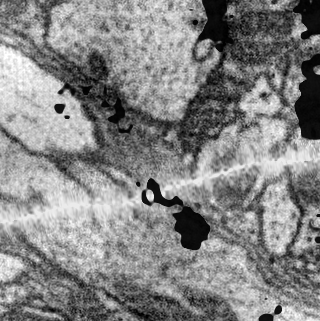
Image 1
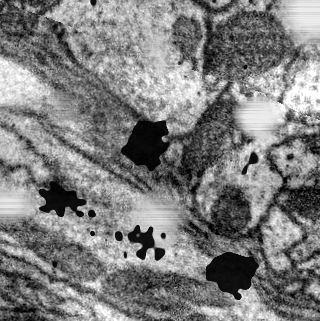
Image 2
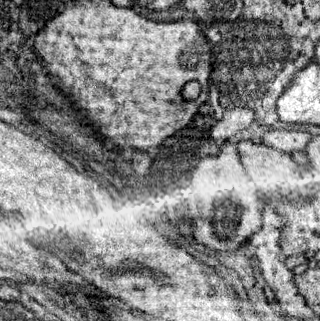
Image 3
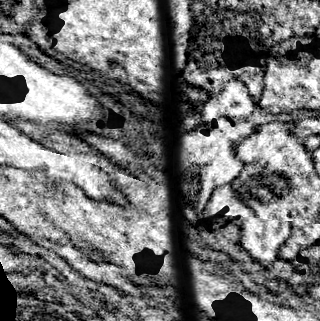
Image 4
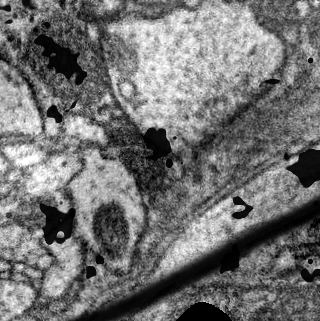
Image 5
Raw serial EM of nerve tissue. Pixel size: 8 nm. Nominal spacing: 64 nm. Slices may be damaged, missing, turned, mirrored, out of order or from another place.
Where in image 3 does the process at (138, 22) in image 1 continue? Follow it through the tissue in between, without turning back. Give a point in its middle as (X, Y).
(120, 69)

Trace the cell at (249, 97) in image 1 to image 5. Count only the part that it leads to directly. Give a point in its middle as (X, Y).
(80, 127)

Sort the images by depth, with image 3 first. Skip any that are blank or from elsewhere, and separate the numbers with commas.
3, 5, 2, 4, 1

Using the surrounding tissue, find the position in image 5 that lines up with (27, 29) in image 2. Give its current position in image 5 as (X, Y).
(316, 40)

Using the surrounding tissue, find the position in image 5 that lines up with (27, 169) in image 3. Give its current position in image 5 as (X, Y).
(291, 187)

